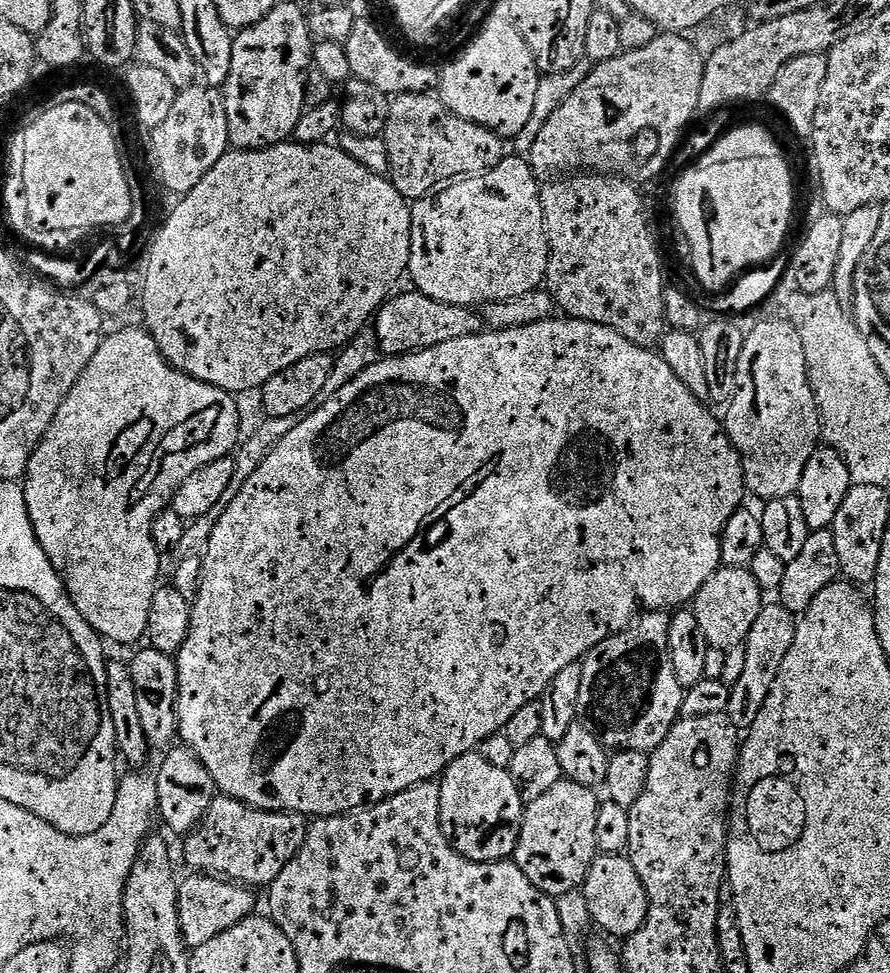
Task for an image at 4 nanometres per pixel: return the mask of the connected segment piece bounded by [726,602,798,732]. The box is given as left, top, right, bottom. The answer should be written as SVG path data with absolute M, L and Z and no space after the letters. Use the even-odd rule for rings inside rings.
M778 602L767 603L761 608L757 621L751 627L750 634L745 640L746 666L743 667L742 677L731 687L730 702L726 715L739 731L747 731L757 720L769 690L776 681L781 662L784 661L790 646L796 637L796 626L798 620L792 613Z

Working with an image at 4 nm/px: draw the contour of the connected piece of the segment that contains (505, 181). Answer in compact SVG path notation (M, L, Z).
M508 154L501 160L498 166L494 166L489 172L484 172L481 176L470 176L467 178L461 178L455 182L449 183L447 186L441 187L439 190L432 193L430 196L423 196L422 199L415 201L411 205L412 210L412 241L410 242L410 262L408 263L407 275L412 276L415 291L421 292L423 296L429 296L434 298L438 302L443 304L453 304L459 308L472 308L473 306L480 306L476 304L500 304L503 300L516 300L519 296L528 296L536 287L545 283L548 274L548 232L544 229L544 215L542 214L542 202L540 201L540 190L542 184L541 181L536 179L536 176L532 173L532 166L528 163L527 159L523 155Z

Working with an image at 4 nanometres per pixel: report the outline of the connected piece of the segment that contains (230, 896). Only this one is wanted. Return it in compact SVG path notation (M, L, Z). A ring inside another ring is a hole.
M188 874L179 881L180 897L178 898L178 914L180 915L180 933L184 935L184 943L189 949L210 942L218 934L238 926L247 916L257 911L253 889L225 880L219 876L207 874Z

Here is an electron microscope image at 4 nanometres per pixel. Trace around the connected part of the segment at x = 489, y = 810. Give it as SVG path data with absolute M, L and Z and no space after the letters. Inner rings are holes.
M479 751L467 752L458 757L444 769L439 777L440 786L440 825L452 848L468 860L492 864L495 860L507 860L515 853L516 843L520 837L520 827L524 821L526 801L520 797L518 786L507 767L499 768L491 764Z

